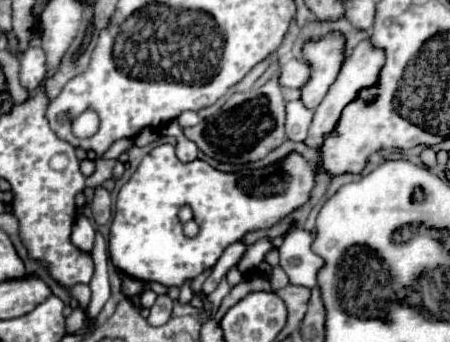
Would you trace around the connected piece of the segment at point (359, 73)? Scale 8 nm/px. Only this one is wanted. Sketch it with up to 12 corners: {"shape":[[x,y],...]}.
{"shape":[[357,44],[315,108],[311,140],[333,130],[345,104],[377,82],[383,50]]}

